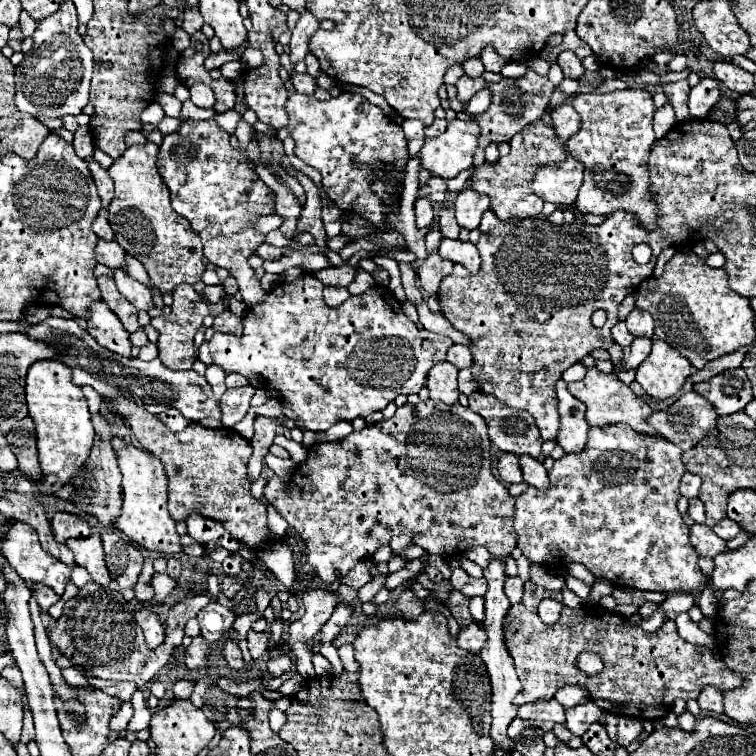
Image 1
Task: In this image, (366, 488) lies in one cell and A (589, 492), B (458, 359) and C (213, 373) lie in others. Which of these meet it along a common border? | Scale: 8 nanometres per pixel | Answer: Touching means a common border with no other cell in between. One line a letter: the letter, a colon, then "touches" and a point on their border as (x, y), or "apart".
A: touches (512, 522)
B: apart
C: apart

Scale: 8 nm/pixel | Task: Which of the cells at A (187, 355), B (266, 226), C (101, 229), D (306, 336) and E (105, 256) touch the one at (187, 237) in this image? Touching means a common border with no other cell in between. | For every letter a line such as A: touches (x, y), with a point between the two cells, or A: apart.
A: touches (194, 290)
B: apart
C: touches (110, 225)
D: apart
E: touches (120, 246)

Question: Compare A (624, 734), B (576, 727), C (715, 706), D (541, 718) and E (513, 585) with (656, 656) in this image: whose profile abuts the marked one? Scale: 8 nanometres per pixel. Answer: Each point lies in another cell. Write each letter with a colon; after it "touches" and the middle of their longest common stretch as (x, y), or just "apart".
A: touches (631, 716)
B: touches (598, 705)
C: touches (709, 686)
D: touches (536, 702)
E: touches (522, 595)

